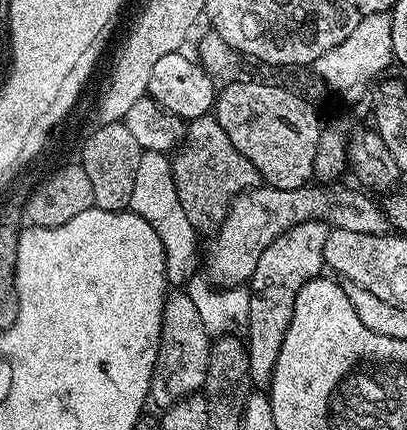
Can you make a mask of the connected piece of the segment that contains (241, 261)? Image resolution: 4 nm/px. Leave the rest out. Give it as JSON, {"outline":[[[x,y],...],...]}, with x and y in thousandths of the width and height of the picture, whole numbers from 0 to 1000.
{"outline":[[[656,430],[619,437],[600,444],[570,465],[560,500],[550,509],[550,521],[528,540],[521,567],[511,574],[511,630],[523,658],[541,667],[587,667],[607,660],[619,647],[627,621],[634,619],[634,598],[644,598],[644,586],[654,581],[654,570],[673,560],[703,533],[720,528],[725,519],[742,514],[771,514],[794,509],[816,533],[860,533],[860,542],[909,542],[912,547],[956,544],[958,521],[941,479],[931,470],[921,472],[912,451],[892,442],[865,435],[835,435],[838,430],[759,430],[732,440],[673,440]]]}

